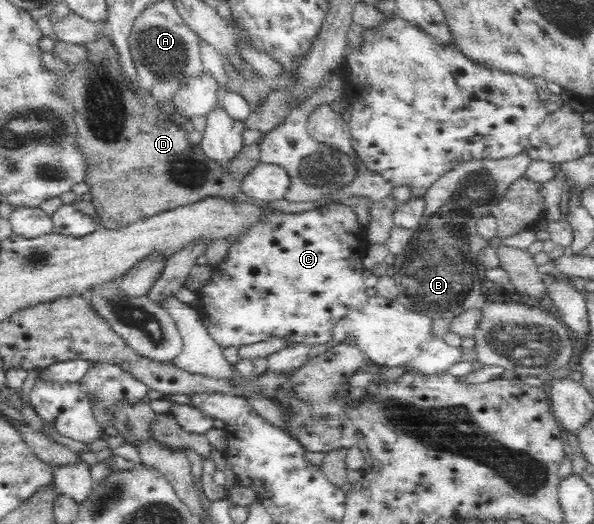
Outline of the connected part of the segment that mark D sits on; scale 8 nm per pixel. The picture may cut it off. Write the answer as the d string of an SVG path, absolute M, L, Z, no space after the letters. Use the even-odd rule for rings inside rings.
M96 31L94 39L80 44L88 51L88 59L78 65L70 64L70 71L66 73L55 73L52 95L66 99L76 111L74 123L78 135L74 149L82 154L82 163L86 166L84 182L92 194L91 203L101 227L124 227L136 219L184 206L184 203L196 203L180 201L186 197L186 189L198 189L198 201L232 199L241 192L246 174L261 162L258 144L243 146L228 163L210 159L200 143L190 143L190 135L182 125L176 125L172 117L162 113L162 103L142 88L140 82L126 78L126 69L118 60L120 54L110 34Z

